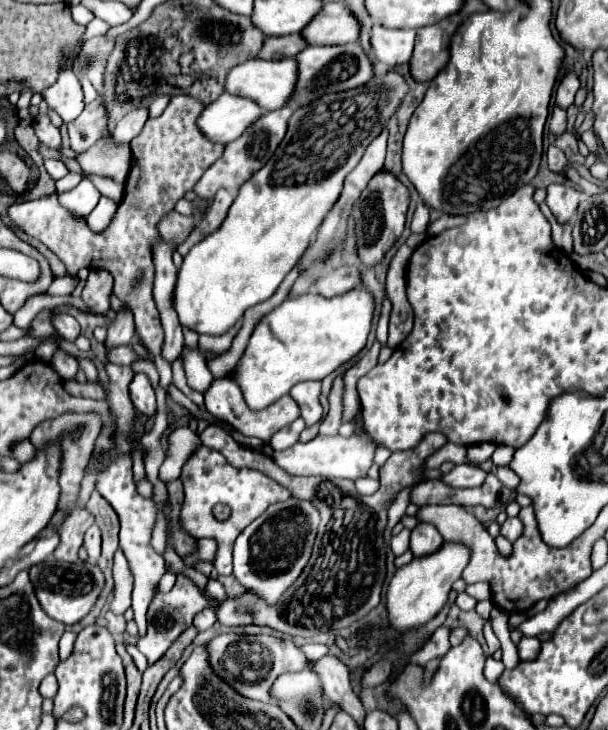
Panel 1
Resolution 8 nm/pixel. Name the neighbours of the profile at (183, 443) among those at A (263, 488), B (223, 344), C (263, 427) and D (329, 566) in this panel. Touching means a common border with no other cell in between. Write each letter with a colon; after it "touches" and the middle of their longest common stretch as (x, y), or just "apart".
A: touches (188, 459)
B: apart
C: apart
D: touches (201, 439)

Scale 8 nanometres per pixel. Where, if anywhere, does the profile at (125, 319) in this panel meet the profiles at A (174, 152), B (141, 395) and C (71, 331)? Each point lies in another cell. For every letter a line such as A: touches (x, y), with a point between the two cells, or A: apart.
A: touches (133, 320)
B: apart
C: apart

